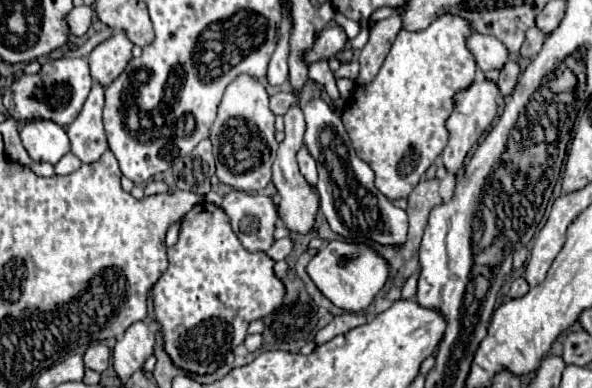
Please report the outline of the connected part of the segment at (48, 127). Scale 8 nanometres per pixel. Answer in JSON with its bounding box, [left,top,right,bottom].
[21,120,69,164]

